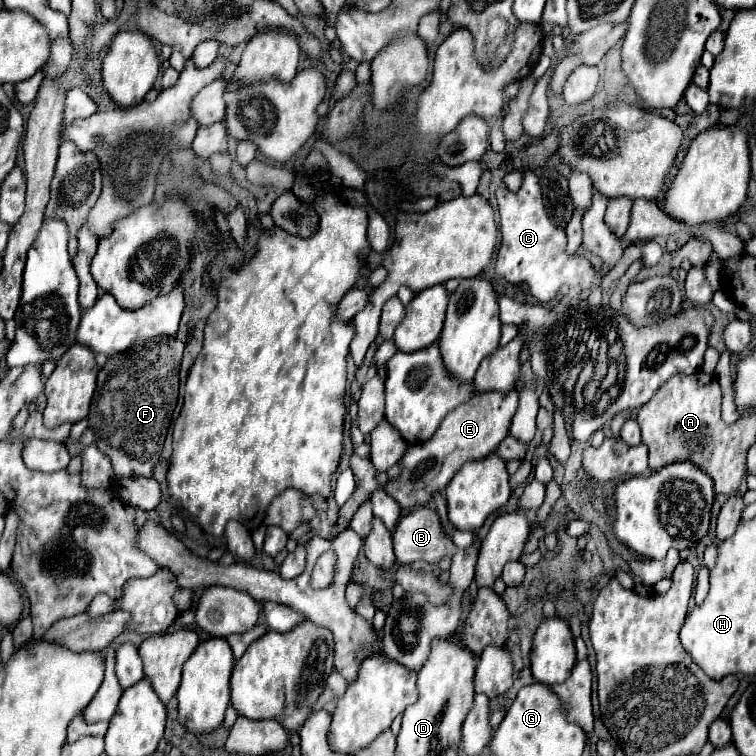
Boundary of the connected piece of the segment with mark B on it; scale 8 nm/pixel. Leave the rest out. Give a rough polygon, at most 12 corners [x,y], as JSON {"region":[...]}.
{"region":[[436,510],[400,518],[394,550],[400,564],[436,564],[456,546]]}

